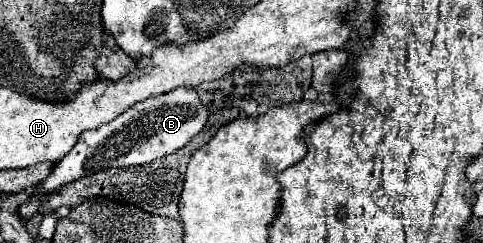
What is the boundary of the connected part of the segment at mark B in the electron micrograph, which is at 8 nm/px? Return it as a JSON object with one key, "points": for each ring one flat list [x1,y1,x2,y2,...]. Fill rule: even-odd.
{"points":[[178,87,170,93,164,93,162,97,150,97,146,101,140,101,132,105,128,111,118,115,114,121,94,129,84,131,74,149,52,169,52,173,38,185,36,193,22,203,22,209,18,209,18,215,22,221,30,221,34,215,40,213,42,203,46,197,62,189,66,183,72,183,80,177,86,177,96,171,104,171,110,167,134,167,134,165,146,165,154,159,160,159,164,155,170,155,178,149,182,149,194,135,202,131,206,125,208,111,202,107,198,93,194,89]]}

